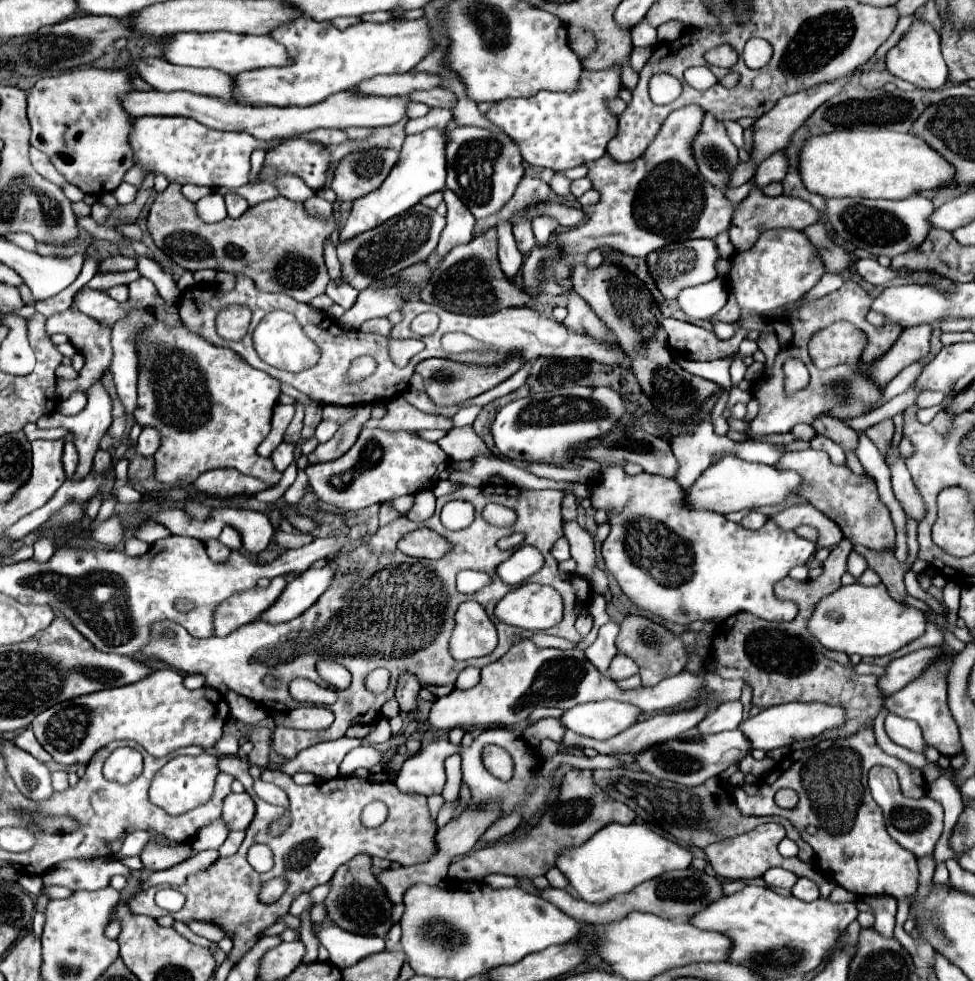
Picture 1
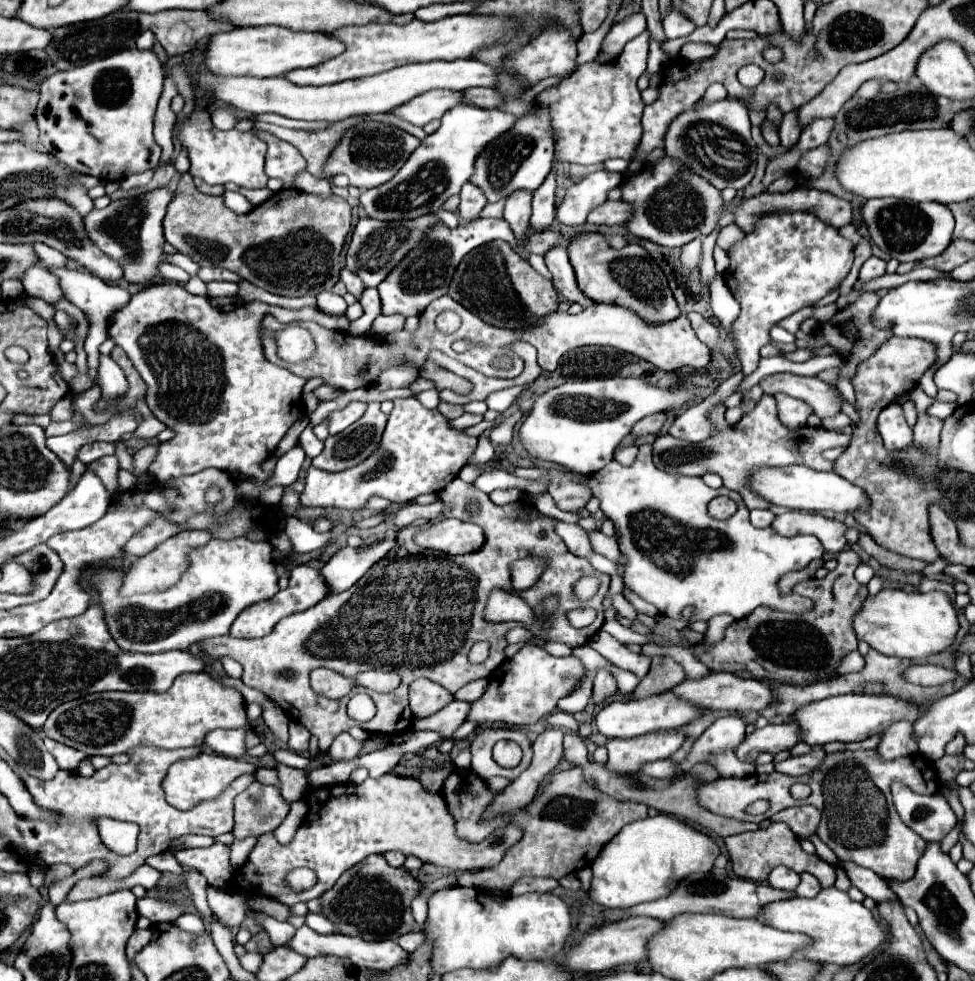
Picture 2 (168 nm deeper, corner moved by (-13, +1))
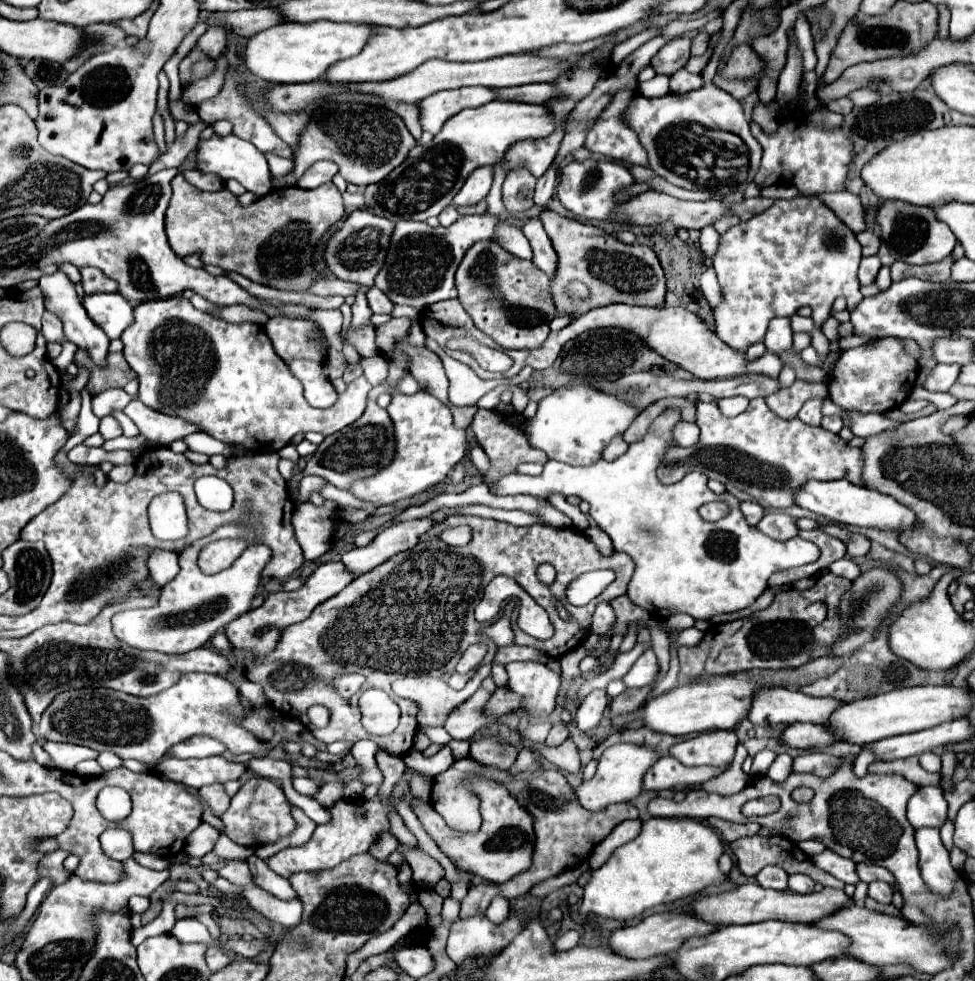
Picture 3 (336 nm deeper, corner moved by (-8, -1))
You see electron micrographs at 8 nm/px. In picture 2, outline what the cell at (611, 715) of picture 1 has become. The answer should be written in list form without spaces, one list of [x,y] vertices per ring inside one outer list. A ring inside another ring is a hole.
[[[658,694],[658,696],[648,696],[642,700],[628,700],[628,702],[612,702],[602,706],[602,710],[596,714],[596,728],[606,736],[606,738],[624,738],[620,734],[640,736],[646,732],[654,730],[674,730],[682,728],[688,722],[692,722],[696,716],[700,716],[702,710],[694,708],[692,704],[672,696],[672,694]]]

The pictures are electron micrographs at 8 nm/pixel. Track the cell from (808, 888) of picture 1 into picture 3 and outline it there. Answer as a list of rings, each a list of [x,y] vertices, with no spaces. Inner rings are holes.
[[[805,874],[789,876],[789,888],[797,894],[809,894],[809,892],[813,892],[813,886],[815,886],[815,882]]]

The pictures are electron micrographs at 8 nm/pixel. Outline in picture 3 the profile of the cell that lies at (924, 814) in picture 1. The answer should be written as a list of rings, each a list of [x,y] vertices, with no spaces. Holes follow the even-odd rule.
[[[921,786],[907,804],[907,818],[913,828],[935,826],[947,820],[947,802],[943,798],[943,790],[939,786]]]

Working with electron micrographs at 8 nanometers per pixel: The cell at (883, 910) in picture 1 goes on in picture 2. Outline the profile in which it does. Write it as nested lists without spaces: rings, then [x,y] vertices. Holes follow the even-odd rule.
[[[838,862],[838,866],[842,866],[846,870],[848,878],[852,880],[852,886],[856,886],[860,892],[864,892],[876,904],[888,902],[888,900],[898,900],[898,896],[890,890],[890,886],[882,878],[878,878],[872,870],[864,870],[854,864],[844,864],[844,862]]]

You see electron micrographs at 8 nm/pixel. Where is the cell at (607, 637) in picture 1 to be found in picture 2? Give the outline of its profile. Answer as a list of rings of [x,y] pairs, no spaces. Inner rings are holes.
[[[606,668],[598,670],[596,678],[594,678],[594,702],[600,704],[602,698],[612,694],[612,692],[616,692],[616,688],[618,688],[618,684],[616,684],[614,676]]]

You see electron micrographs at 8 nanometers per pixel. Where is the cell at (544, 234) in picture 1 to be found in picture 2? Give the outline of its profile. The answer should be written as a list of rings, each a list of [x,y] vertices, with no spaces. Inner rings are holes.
[[[592,172],[582,182],[566,190],[564,202],[556,208],[556,220],[566,226],[584,224],[592,208],[606,200],[606,192],[622,182],[622,174],[616,172]]]

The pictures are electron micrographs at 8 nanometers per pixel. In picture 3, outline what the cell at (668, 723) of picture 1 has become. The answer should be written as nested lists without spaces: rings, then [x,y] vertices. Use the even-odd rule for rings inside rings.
[[[615,744],[611,748],[607,748],[603,752],[603,756],[599,758],[599,766],[595,776],[589,782],[583,782],[575,794],[581,802],[583,808],[587,808],[589,812],[601,812],[605,810],[609,804],[615,802],[629,802],[633,798],[637,798],[643,790],[641,782],[643,776],[647,772],[647,768],[657,760],[659,756],[647,748],[647,746],[635,746],[635,744]]]

